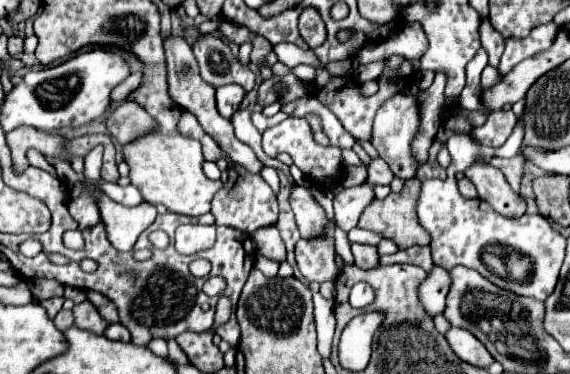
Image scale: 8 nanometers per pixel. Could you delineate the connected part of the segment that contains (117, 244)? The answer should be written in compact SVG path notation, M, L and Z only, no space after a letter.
M82 183L68 185L68 195L70 199L78 199L82 195L94 197L100 211L100 221L104 221L104 227L108 233L108 241L116 251L130 251L136 239L140 237L140 233L146 231L158 215L156 207L150 203L142 203L138 207L126 207L112 201L104 193L86 191Z

